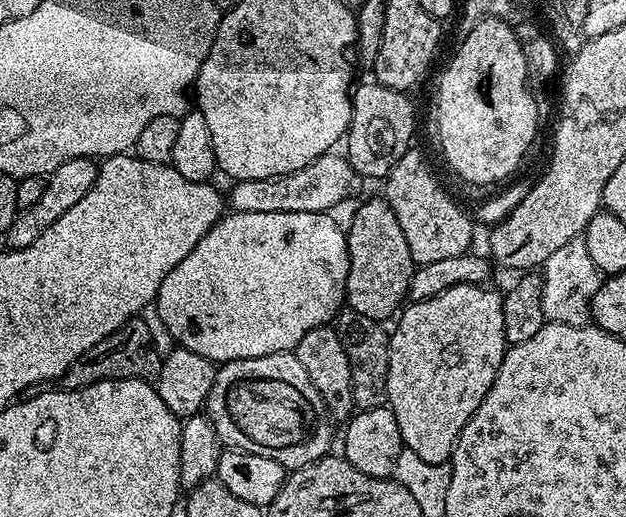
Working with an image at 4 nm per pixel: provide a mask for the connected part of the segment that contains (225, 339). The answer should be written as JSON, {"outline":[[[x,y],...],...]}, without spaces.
{"outline":[[[227,211],[221,220],[217,220],[210,227],[208,234],[192,246],[192,254],[176,266],[160,282],[156,307],[160,318],[164,318],[164,326],[168,326],[168,334],[172,334],[175,345],[195,351],[204,358],[224,365],[229,360],[243,360],[244,358],[264,358],[268,354],[288,352],[297,349],[300,338],[308,334],[308,330],[327,327],[337,317],[346,298],[346,279],[350,269],[350,255],[346,245],[346,233],[343,225],[333,220],[330,212],[281,212],[280,214],[244,214],[243,212]]]}

